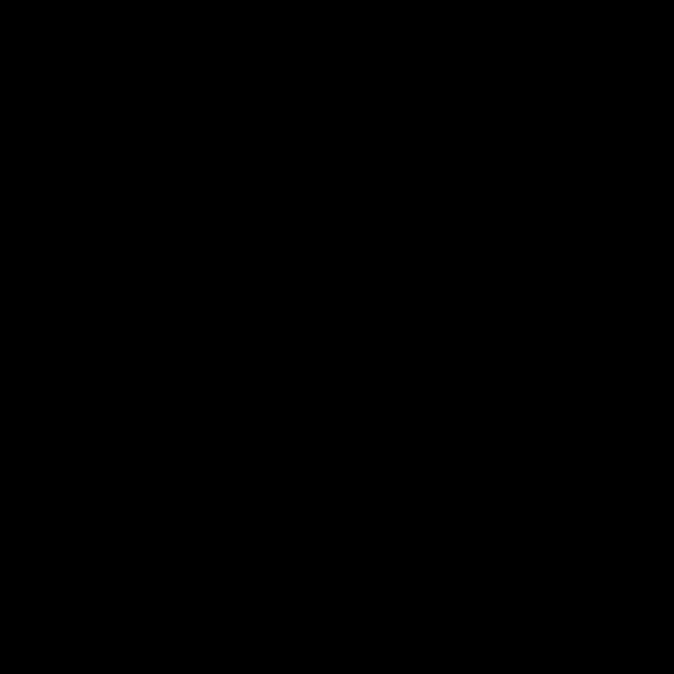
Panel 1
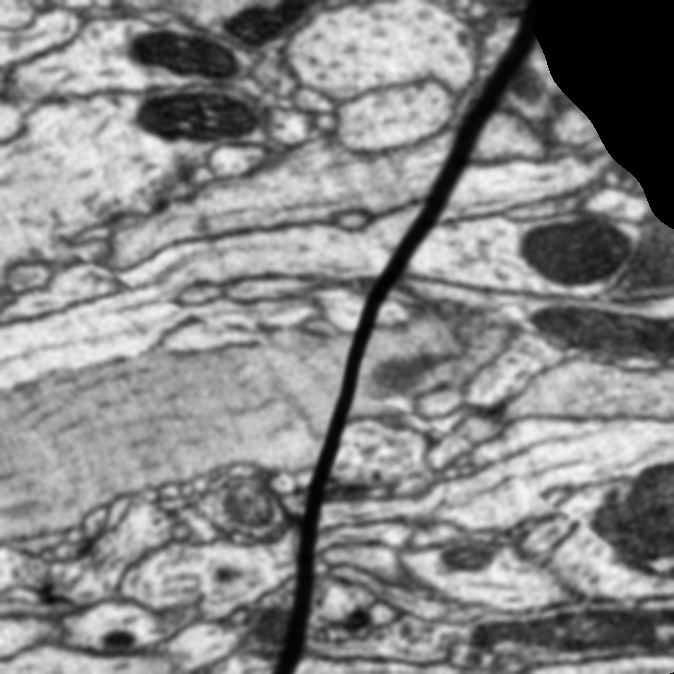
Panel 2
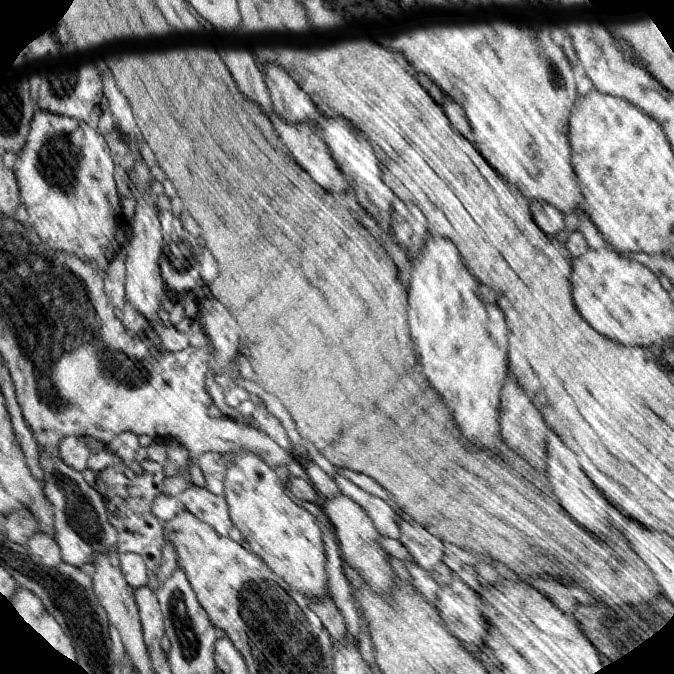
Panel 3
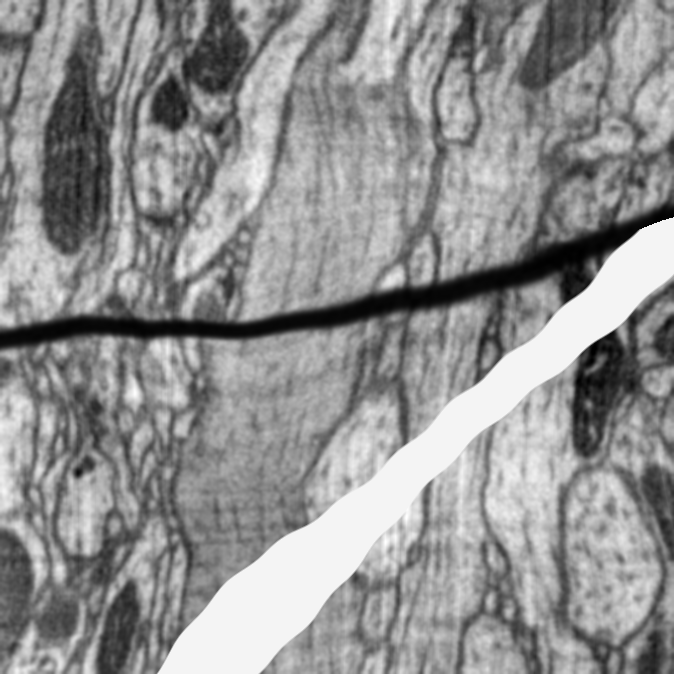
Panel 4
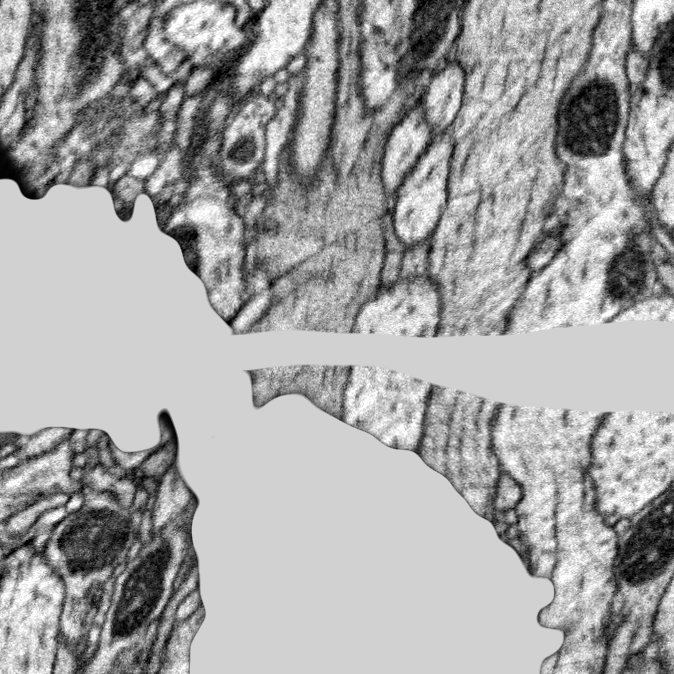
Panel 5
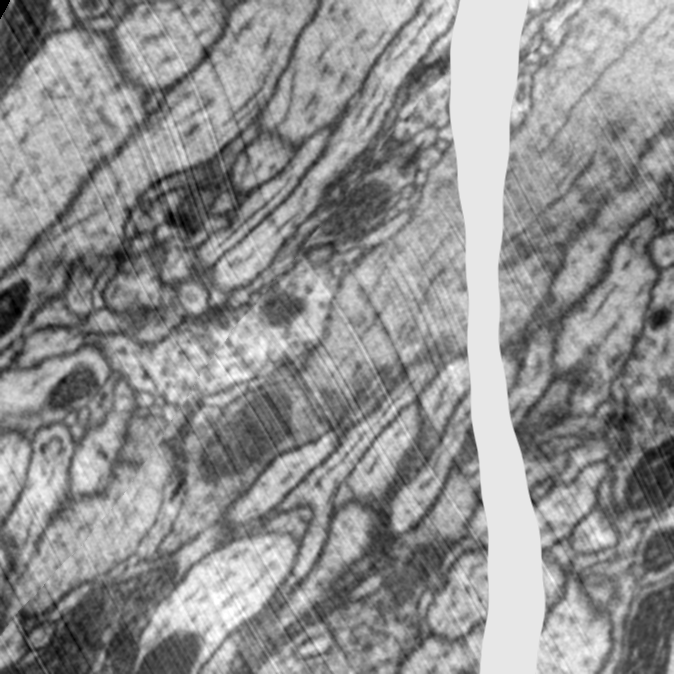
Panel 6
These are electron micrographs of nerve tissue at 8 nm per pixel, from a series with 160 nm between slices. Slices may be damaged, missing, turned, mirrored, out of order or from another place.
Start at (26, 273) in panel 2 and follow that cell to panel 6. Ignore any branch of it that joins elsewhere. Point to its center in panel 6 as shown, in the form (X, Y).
(666, 249)

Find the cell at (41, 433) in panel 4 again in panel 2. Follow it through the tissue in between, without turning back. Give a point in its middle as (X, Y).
(545, 535)

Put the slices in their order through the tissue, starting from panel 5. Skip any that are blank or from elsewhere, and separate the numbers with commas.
5, 4, 3, 2, 6

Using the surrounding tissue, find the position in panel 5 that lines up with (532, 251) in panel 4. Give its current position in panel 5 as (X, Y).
(550, 84)

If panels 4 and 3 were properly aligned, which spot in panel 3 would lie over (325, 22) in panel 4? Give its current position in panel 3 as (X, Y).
(101, 23)

